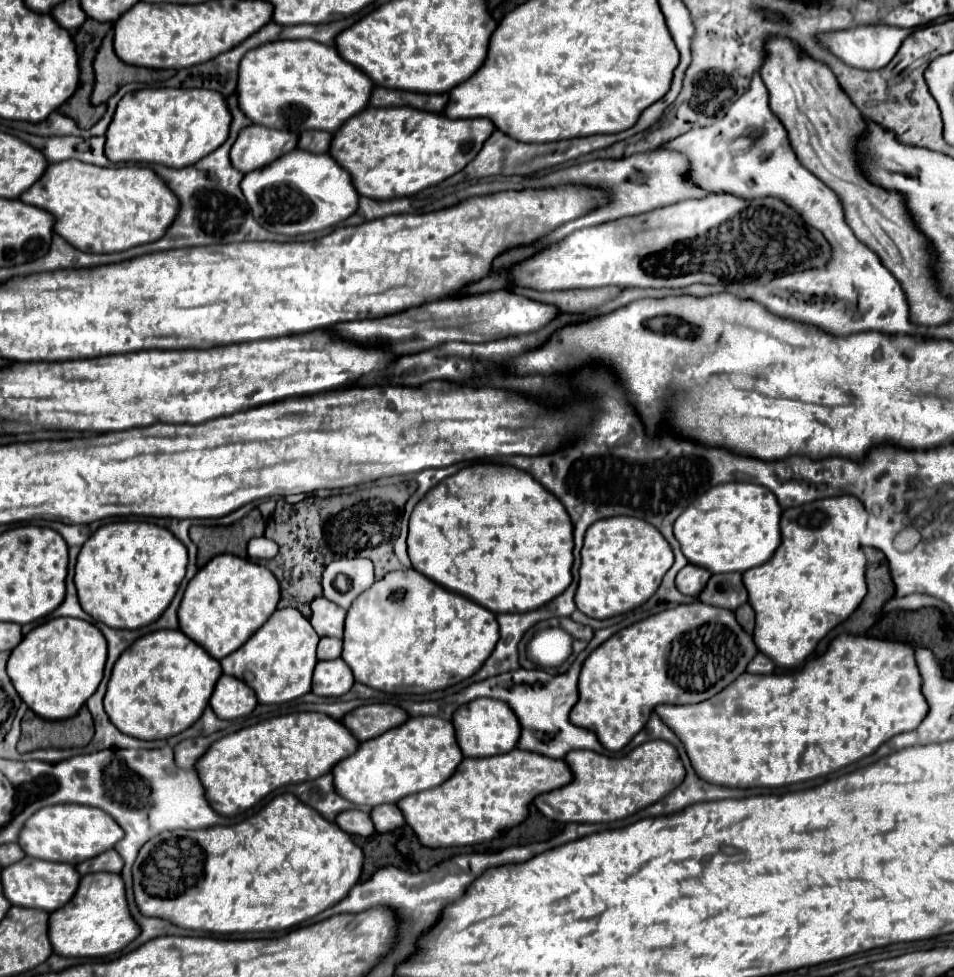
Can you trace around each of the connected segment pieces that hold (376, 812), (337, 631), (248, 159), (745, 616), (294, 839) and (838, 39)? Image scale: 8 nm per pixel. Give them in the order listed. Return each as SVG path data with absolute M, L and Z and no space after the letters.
M379 805L371 811L371 817L379 833L387 833L405 825L405 817L397 805Z
M317 597L311 603L311 611L311 625L319 637L343 637L343 621L347 615L345 609L325 597Z
M245 127L231 147L231 163L241 173L261 169L297 147L299 137L291 131L275 131L269 127Z
M743 603L743 607L739 607L739 609L735 611L735 615L737 615L739 623L743 625L743 629L749 631L749 633L753 633L753 627L755 627L755 613L753 613L753 607L751 607L749 603Z
M293 793L277 795L253 817L235 825L207 829L175 829L149 839L133 865L137 907L147 917L161 917L185 929L209 933L255 933L291 929L347 897L357 883L363 851L337 823L323 819L315 809L299 803Z
M863 25L863 27L855 27L847 31L819 35L819 41L849 67L875 71L875 69L883 69L893 59L893 55L897 53L901 43L909 35L911 35L909 29L899 29L899 27L889 27L889 25Z

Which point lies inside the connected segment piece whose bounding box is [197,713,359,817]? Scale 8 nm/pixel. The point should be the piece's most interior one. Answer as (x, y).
(239, 770)

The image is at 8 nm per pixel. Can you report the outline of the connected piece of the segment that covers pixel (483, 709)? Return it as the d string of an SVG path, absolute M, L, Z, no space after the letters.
M475 699L467 705L461 705L455 711L453 725L457 731L459 747L465 757L491 757L491 755L507 753L515 749L521 735L521 725L513 709L505 701L497 701L497 699Z

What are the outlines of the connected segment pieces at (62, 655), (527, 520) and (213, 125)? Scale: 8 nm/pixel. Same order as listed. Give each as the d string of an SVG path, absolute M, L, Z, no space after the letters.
M57 617L35 627L11 651L7 673L21 699L43 719L67 719L77 715L81 705L95 693L103 679L107 641L103 633L83 619Z
M477 465L475 473L461 471L433 487L413 509L407 545L415 571L493 613L539 609L571 585L573 525L567 509L527 471L509 465Z
M141 89L127 93L107 129L105 155L113 163L159 163L167 167L191 165L217 147L229 135L231 111L223 95L211 89Z

